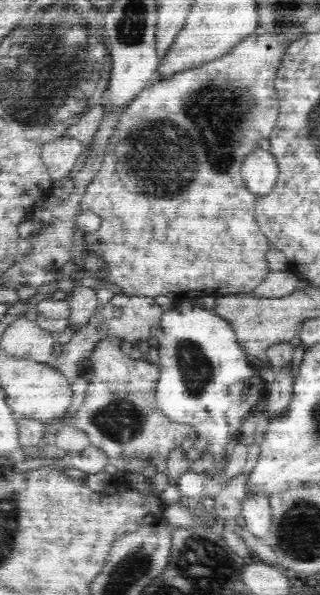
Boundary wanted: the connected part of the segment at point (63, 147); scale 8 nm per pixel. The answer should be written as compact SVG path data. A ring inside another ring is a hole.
M60 137L43 145L41 159L52 179L59 180L68 176L83 152L82 142L72 137Z

